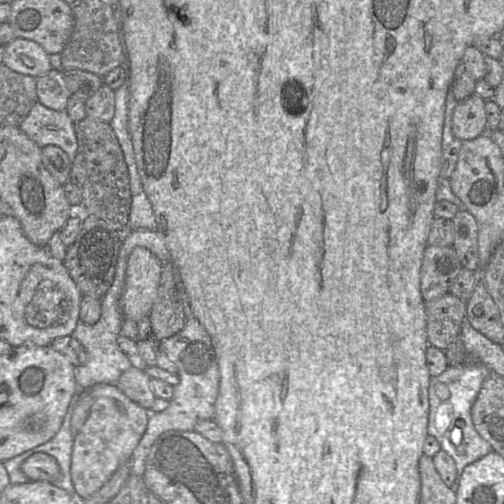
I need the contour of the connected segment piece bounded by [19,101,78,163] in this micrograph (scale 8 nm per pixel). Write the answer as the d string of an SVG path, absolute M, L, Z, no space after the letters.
M35 102L19 128L39 147L59 146L74 161L77 153L75 123L66 109L54 110Z

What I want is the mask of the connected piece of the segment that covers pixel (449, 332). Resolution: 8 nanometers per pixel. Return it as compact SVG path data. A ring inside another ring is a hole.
M451 294L426 302L426 332L429 345L445 350L456 338L460 338L461 325L466 319L466 302Z

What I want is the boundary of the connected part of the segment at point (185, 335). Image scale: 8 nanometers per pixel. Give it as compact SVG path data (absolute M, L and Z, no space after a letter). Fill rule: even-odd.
M184 294L185 326L175 335L159 342L159 351L175 363L178 368L178 384L173 386L173 396L169 406L160 412L150 413L146 430L134 448L130 458L130 475L142 475L149 450L154 441L164 432L193 431L201 420L210 420L214 416L214 404L218 395L220 373L216 351L212 339L193 315Z

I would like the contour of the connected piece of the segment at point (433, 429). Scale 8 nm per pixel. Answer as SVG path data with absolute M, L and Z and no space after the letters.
M470 359L459 366L448 366L441 374L432 377L429 383L428 434L437 438L441 449L451 455L457 468L457 476L451 488L459 485L464 468L493 451L492 446L477 432L472 420L472 406L486 378L492 370L480 361Z

